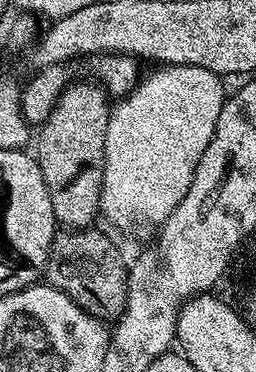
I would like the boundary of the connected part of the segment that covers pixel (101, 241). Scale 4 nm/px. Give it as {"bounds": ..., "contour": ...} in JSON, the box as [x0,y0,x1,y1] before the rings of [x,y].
{"bounds":[45,229,128,321],"contour":[[[63,229],[55,236],[49,249],[45,279],[50,286],[70,297],[78,307],[94,319],[115,321],[127,308],[128,264],[115,243],[96,229]]]}

